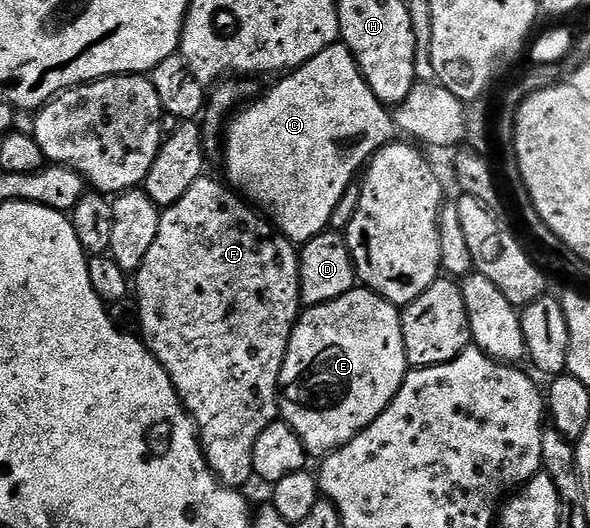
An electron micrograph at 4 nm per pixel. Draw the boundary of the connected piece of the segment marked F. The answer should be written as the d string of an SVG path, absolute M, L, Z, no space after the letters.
M203 176L187 188L183 200L173 206L164 207L159 232L155 236L155 244L147 252L147 260L135 272L135 301L137 303L137 321L139 337L150 352L163 364L167 376L171 376L171 384L185 405L185 411L197 425L201 440L201 451L205 453L207 464L213 470L222 486L245 488L249 481L254 481L253 453L255 440L259 440L259 432L267 428L279 418L279 376L283 368L283 360L287 356L289 341L293 329L297 327L297 319L303 313L301 305L301 285L299 284L299 264L301 255L298 247L290 242L268 217L262 216L242 195L230 188L224 181L216 182L210 176Z

